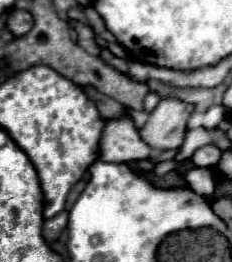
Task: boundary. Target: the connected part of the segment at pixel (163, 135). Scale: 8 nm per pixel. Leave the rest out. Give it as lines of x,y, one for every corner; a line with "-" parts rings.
163,97
139,133
153,149
177,149
189,131
191,115
191,103
177,97

